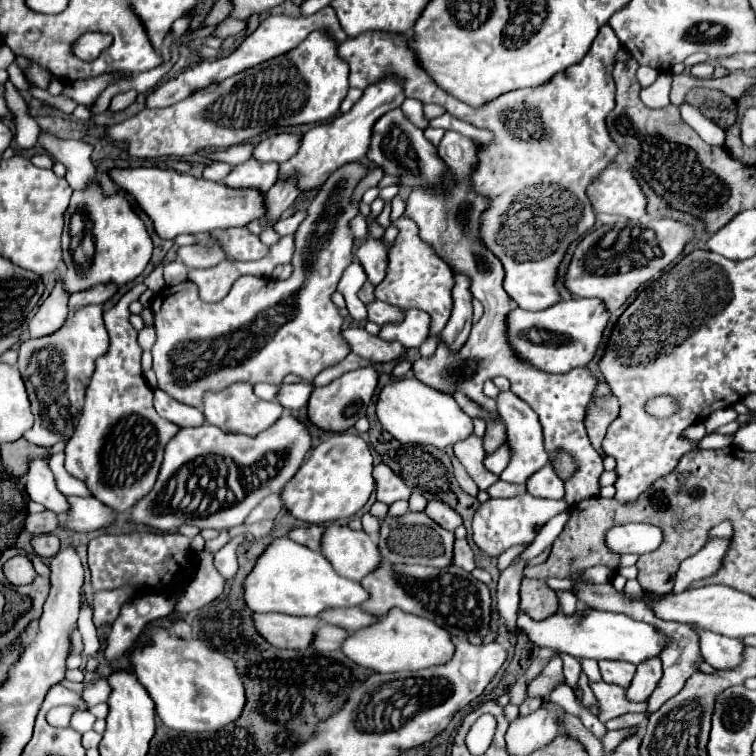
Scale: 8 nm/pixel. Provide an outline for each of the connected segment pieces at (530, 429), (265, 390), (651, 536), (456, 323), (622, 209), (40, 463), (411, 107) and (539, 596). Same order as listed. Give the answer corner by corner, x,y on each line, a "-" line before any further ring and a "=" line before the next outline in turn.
512,391
500,393
496,397
496,405
498,405
500,417
506,423
506,429
508,429
508,447
512,451
510,463
500,473
500,479
508,481
508,483
526,483
530,479
530,475
534,475
538,469
548,465
548,455
544,451
544,445
542,445
542,427
540,427
538,415
522,399
518,399
=
258,383
258,385
254,385
254,393
256,393
260,399
266,399
266,401
274,401
276,391
278,391
276,385
268,385
268,383
=
620,525
612,527
606,535
606,545
614,553
636,553
644,555
658,549
662,543
662,529
656,525
=
454,271
454,289
452,289
452,315
440,337
452,347
458,349
466,343
472,329
472,295
470,295
470,279
464,273
=
608,165
602,171
602,175
598,175
588,185
588,199
596,213
614,213
614,215
622,215
632,221
638,221
646,213
646,197
642,193
638,181
632,177
630,171
618,171
618,167
614,167
614,165
=
60,441
52,447
48,455
32,459
28,463
28,471
26,471
26,491
30,493
28,497
32,497
32,501
42,503
46,509
54,511
54,513
62,513
66,511
66,497
56,489
54,485
54,475
48,467
48,461
54,453
65,449
66,441
=
406,98
401,109
405,116
420,129
425,130
428,127
428,120
424,117
423,104
420,101
=
522,579
520,609
534,621
546,619
558,611
556,593
544,581

